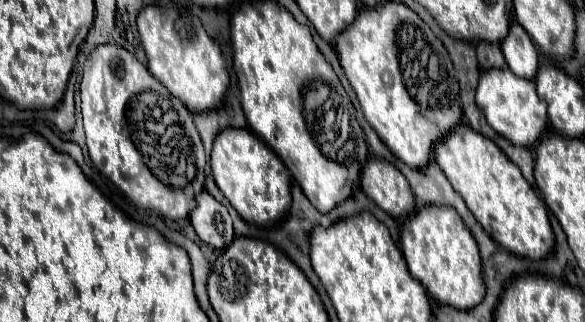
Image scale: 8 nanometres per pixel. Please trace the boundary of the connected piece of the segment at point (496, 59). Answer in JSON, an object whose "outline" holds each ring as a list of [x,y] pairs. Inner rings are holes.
{"outline":[[[478,42],[478,62],[484,70],[488,68],[502,68],[504,66],[504,56],[498,44],[488,44],[488,42]]]}

